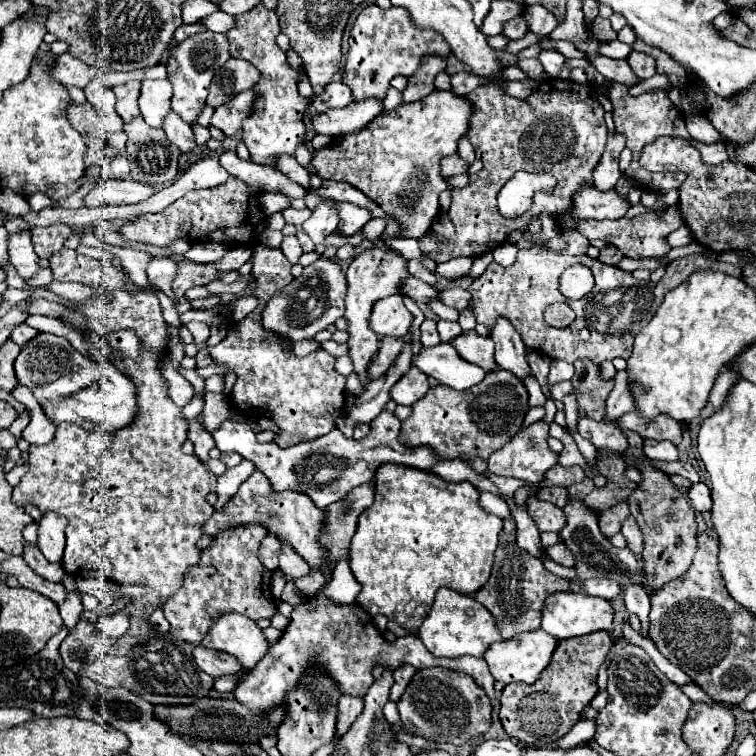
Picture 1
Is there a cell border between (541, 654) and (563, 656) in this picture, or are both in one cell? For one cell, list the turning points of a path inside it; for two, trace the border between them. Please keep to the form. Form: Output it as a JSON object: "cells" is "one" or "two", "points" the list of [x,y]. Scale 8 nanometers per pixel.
{"cells":"two","points":[[506,685],[510,683],[535,683],[537,678],[543,673],[543,670],[550,664],[558,640]]}

